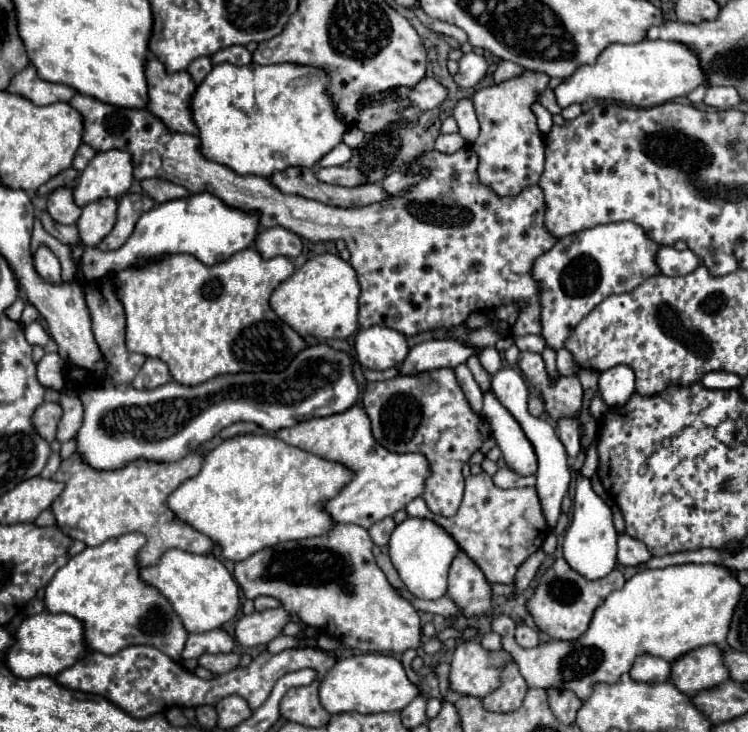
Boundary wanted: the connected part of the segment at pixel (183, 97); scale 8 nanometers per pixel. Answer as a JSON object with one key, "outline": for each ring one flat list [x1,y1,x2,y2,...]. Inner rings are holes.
{"outline":[[149,57,147,65,145,65,145,75,147,75,147,83,149,83,149,109,155,117,163,119,163,123,171,129,171,131,179,131,179,133,191,133,191,135,199,135,199,129,193,121,193,111,191,111,191,97,197,91,197,83,191,79,191,75,187,71,177,71,177,73,169,73,165,69,165,65,157,59,157,57]]}

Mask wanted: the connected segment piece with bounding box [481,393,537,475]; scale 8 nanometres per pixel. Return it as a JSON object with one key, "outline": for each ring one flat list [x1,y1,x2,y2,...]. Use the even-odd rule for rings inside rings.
{"outline":[[493,393,485,395,481,415,491,423,493,439,497,441,505,463,519,475,533,475,537,471,535,449,517,419,497,401]]}

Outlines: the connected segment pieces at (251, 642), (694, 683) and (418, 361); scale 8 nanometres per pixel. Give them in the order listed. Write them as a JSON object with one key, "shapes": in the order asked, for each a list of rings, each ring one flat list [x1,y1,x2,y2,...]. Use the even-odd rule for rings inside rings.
{"shapes":[[[275,607,267,611,255,611,253,615,243,615,235,625,235,637,245,647,267,645,283,633,283,627,291,621,291,613,285,607]],[[719,645,699,647,671,663,671,681,685,695,695,695,701,689,715,687,727,679,729,675,727,667,723,667]],[[429,339,409,351,407,359,401,363,401,373,415,375,419,371,433,371,439,367,455,369,471,355,477,355,477,349,457,339]]]}

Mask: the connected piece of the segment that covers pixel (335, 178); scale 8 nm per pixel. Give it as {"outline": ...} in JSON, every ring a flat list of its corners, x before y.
{"outline":[[341,165,341,167,327,167,327,169,317,169,317,179,341,187,357,187,365,185,367,177,353,165]]}

